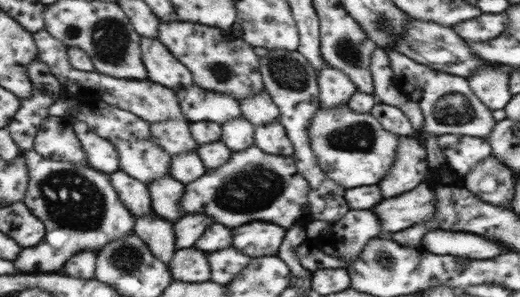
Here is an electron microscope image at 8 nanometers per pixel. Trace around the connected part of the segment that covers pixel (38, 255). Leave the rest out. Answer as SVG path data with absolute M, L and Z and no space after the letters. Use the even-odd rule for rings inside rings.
M25 150L25 166L29 173L29 187L22 203L45 223L45 243L27 247L17 257L17 267L31 273L51 273L63 269L80 251L98 252L116 239L135 235L136 217L120 200L120 193L112 184L111 176L83 163L59 162L44 159L40 152Z

